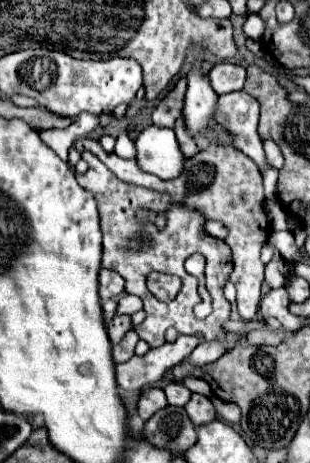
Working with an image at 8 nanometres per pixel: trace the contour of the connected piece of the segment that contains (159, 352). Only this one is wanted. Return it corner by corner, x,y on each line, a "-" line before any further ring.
179,335
175,343
149,349
149,353
143,357
131,357
129,361
115,367
117,387
123,391
139,391
159,381
167,369
173,369
177,363
181,363
199,343
199,337

